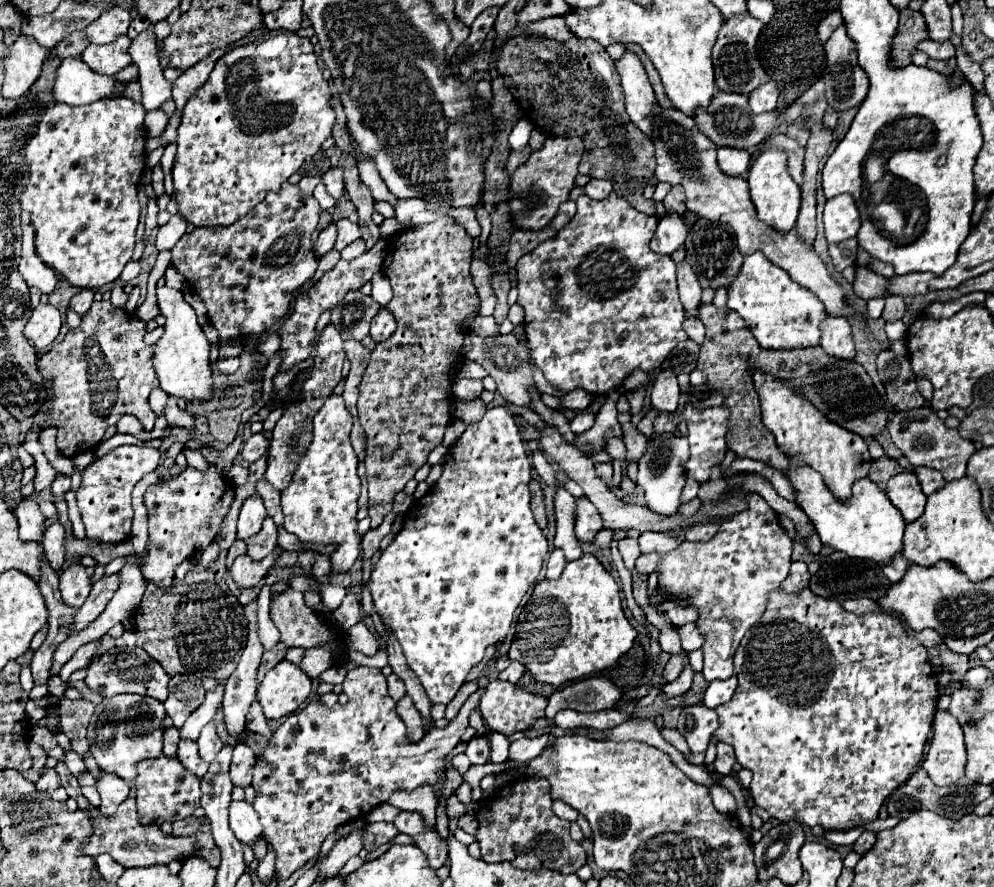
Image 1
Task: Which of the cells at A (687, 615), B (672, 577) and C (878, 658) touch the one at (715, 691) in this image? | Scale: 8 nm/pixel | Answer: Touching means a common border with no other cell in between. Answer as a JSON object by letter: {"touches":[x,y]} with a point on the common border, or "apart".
{"A":"apart","B":{"touches":[720,679]},"C":{"touches":[732,694]}}

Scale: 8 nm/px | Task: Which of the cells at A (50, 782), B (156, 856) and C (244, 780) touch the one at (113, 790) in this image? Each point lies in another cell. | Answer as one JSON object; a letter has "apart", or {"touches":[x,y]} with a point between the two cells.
{"A":"apart","B":{"touches":[115,811]},"C":"apart"}

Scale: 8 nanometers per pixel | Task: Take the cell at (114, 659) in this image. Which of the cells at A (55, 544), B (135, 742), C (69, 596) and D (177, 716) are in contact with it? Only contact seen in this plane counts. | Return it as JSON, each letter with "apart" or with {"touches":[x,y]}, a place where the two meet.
{"A":"apart","B":{"touches":[135,693]},"C":"apart","D":{"touches":[167,689]}}

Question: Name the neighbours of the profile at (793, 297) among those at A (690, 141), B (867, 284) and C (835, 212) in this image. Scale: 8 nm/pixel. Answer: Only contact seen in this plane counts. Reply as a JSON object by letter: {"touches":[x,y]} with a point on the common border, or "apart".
{"A":{"touches":[790,276]},"B":"apart","C":"apart"}

